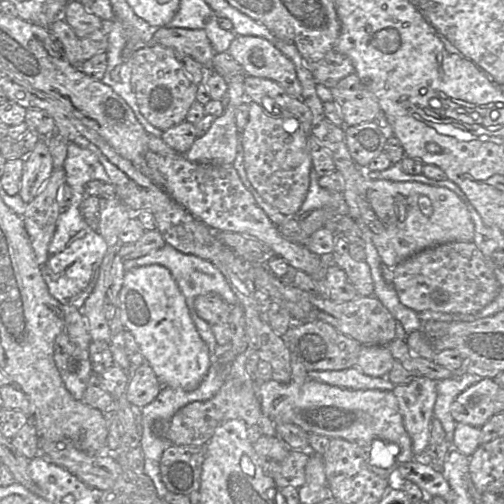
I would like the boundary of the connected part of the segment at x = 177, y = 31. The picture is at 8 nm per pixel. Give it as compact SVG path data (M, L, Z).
M159 27L153 42L173 49L177 54L186 54L205 68L211 69L216 52L203 29Z

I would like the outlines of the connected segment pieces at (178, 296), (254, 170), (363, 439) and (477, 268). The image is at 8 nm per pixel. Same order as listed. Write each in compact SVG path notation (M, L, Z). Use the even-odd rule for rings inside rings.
M162 265L135 267L124 274L119 292L121 320L140 347L163 386L193 391L211 366L211 356L190 316L184 295L171 272Z
M249 102L249 118L241 133L244 151L244 166L247 178L258 194L281 214L295 217L299 212L309 189L312 168L306 133L299 120L293 116L270 114L256 102Z
M271 379L256 385L256 395L262 412L273 421L293 423L308 434L313 433L329 439L341 438L350 442L368 444L375 441L374 449L376 446L395 444L399 448L395 461L399 464L416 459L411 438L404 427L398 401L393 392L349 390L309 379L301 385L293 381L282 384Z
M451 242L427 248L406 259L393 272L393 287L400 302L417 313L476 313L498 295L500 285L478 247L471 242Z

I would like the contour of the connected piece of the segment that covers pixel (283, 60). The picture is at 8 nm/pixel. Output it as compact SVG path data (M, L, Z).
M235 36L228 53L246 75L270 79L294 98L301 98L302 87L294 64L270 41L257 36Z

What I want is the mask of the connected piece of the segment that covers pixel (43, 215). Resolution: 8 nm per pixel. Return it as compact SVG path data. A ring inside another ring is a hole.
M54 169L42 189L27 203L22 216L36 261L40 266L47 261L48 247L62 211L58 203L58 194L65 182L64 169Z

